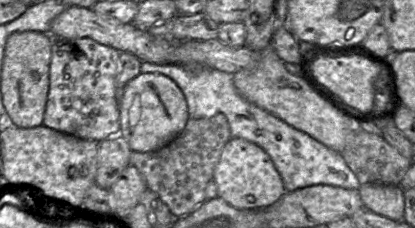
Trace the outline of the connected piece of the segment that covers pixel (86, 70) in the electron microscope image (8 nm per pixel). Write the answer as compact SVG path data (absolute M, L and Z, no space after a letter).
M53 37L49 91L44 126L76 137L100 142L120 133L115 78L120 52L91 38Z

